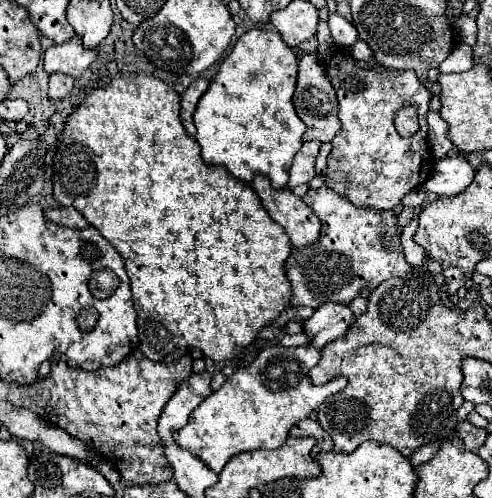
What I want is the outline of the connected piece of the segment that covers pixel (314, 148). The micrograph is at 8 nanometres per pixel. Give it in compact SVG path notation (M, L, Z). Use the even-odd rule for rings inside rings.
M310 140L310 142L302 144L302 148L298 150L298 154L294 156L294 162L290 166L288 188L296 188L300 184L306 184L308 180L312 180L316 176L314 162L316 162L318 150L320 150L320 142L318 140Z

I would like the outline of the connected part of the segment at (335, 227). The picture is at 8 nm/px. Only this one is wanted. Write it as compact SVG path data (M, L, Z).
M328 188L308 190L302 200L316 212L322 222L320 238L312 246L292 248L284 268L292 286L290 306L318 308L324 302L350 304L356 296L368 298L370 292L390 278L404 278L412 266L406 262L398 229L397 216L392 210L360 210L334 194Z

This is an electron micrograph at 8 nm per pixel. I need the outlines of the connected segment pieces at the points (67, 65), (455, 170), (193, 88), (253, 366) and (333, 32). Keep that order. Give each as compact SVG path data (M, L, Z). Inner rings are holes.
M74 36L72 40L64 44L54 44L46 50L44 68L48 74L62 72L72 78L78 78L96 60L96 56L96 50L84 50L80 36Z
M446 156L434 164L424 188L438 196L454 196L472 184L474 174L476 168L470 166L464 156Z
M200 78L200 80L194 80L194 82L186 88L186 92L182 94L180 120L182 120L186 132L188 132L192 138L196 136L196 126L194 126L194 122L192 122L192 114L194 114L194 110L196 110L196 104L198 104L200 96L206 92L206 88L208 88L208 80L202 80L202 78Z
M312 346L302 348L264 348L254 362L236 370L218 390L214 390L192 414L184 428L176 430L176 444L196 454L212 472L220 474L224 464L248 450L274 450L284 444L290 428L304 420L312 410L330 396L346 388L346 378L334 378L322 386L314 386L308 370L316 366L320 352Z
M334 12L334 14L328 16L328 26L330 26L330 36L332 36L332 40L336 44L352 46L358 40L356 28L344 16L340 16L338 12Z

